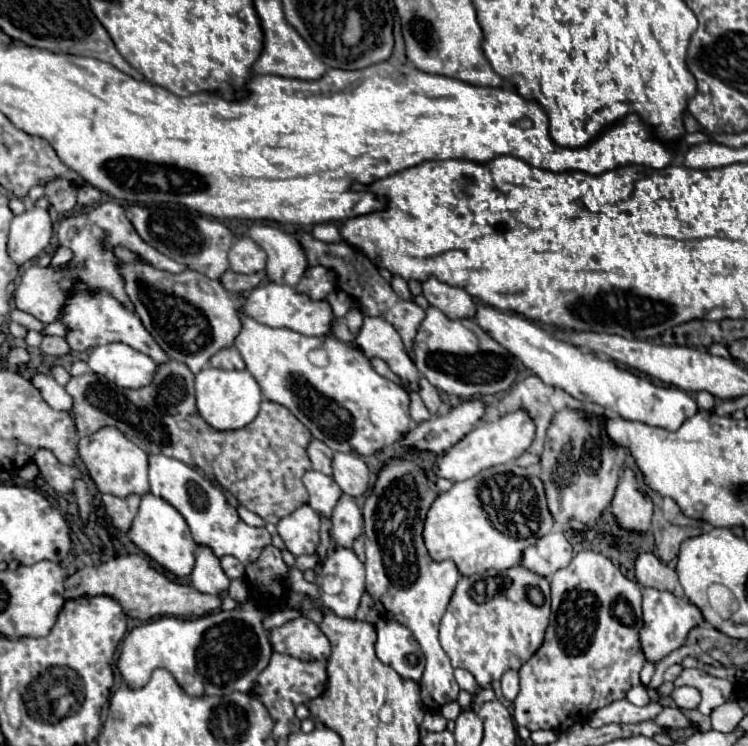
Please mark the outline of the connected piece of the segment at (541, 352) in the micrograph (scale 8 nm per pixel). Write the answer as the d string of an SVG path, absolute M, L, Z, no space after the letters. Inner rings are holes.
M477 304L473 320L505 350L523 362L533 374L537 374L545 384L555 386L571 394L579 402L597 404L599 408L619 414L627 420L643 422L649 426L659 426L665 430L679 430L687 418L691 418L699 408L693 396L675 386L655 386L643 376L637 376L615 362L581 350L569 342L557 340L551 332L541 330L523 316L501 312L487 304Z

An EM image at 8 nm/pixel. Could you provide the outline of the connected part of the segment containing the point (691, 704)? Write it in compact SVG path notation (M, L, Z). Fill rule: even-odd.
M681 686L681 688L675 688L673 690L671 698L677 704L677 708L697 710L697 706L701 702L701 692L697 688L691 688L691 686Z

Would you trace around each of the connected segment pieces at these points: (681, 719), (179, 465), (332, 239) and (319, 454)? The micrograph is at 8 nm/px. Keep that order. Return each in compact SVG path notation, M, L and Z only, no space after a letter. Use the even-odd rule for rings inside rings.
M665 708L657 718L655 722L663 728L697 728L695 722L691 722L681 710L671 710L671 708Z
M151 454L149 456L149 482L151 482L151 492L169 504L173 504L183 518L187 520L193 540L197 544L213 548L213 552L221 558L225 554L235 556L241 564L251 564L255 562L263 548L271 544L271 534L265 528L255 528L245 524L237 510L225 500L225 496L211 486L201 472L195 472L191 466L177 458L169 458L163 454Z
M317 224L313 228L313 238L321 240L321 242L327 242L327 244L343 242L343 236L341 236L337 224Z
M311 438L309 446L307 446L307 456L313 464L313 470L329 474L331 462L333 462L333 450L325 442L321 442L317 438Z

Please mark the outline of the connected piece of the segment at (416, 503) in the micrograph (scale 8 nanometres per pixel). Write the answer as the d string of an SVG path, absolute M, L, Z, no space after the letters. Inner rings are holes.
M391 458L379 468L375 486L363 504L367 592L381 618L407 626L425 652L425 672L419 680L425 710L441 710L443 704L457 700L459 694L451 660L439 644L439 622L459 580L459 570L453 560L435 562L423 540L425 518L437 496L435 480L417 462Z

